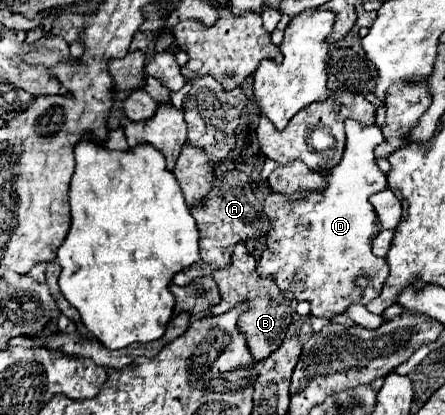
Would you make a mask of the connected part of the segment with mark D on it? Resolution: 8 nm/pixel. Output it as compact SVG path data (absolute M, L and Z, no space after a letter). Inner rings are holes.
M346 119L346 149L342 159L328 169L318 171L326 187L322 191L298 191L294 195L268 195L264 213L272 225L266 249L258 263L258 273L272 277L282 291L290 291L298 301L312 305L314 317L332 319L348 305L366 305L380 295L388 277L388 265L372 253L372 241L382 231L368 197L388 187L386 175L378 169L374 147L384 141L378 123L362 125ZM368 277L370 285L360 287L356 281Z

